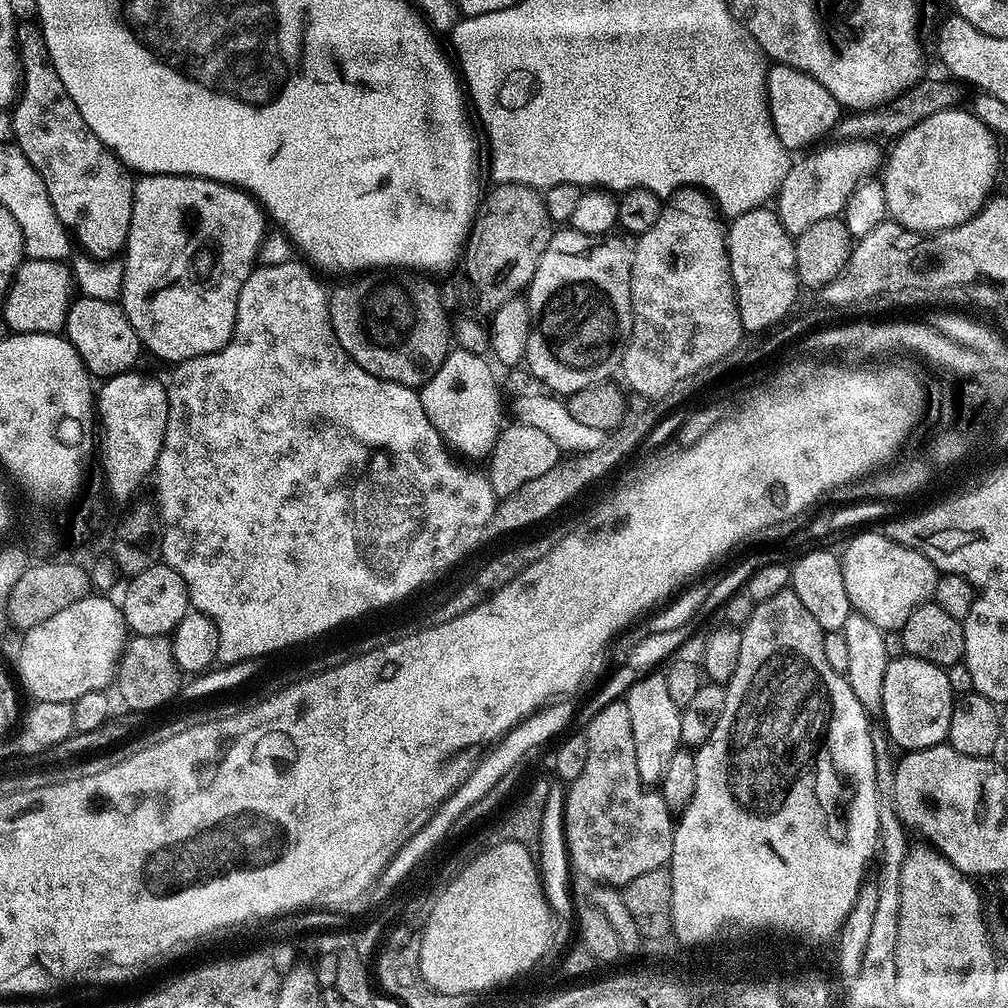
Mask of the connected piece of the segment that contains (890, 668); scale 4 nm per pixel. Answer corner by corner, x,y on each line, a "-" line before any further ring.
907,654
889,660
882,682
882,723
897,749
929,748
948,739
954,693
945,669

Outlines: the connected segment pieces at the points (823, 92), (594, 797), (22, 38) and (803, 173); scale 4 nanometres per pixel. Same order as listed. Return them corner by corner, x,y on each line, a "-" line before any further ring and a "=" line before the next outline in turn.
773,63
768,70
766,90
774,130
785,148
789,150
804,147
807,149
809,147
807,144
819,132
824,132
827,128
829,131
838,119
838,105
830,90
826,90
822,82
818,82
815,77
796,68
793,64
=
623,699
610,702
610,706
606,706
602,710
598,710
598,714
594,714
592,721
586,725
586,735
588,738
588,751
586,757
586,767
583,768
582,774
578,774
578,778
574,778
567,785
566,795
563,803
563,819
565,842
568,848
568,858
571,864
571,871
578,877
585,876
588,880
593,880
599,886
607,886
617,890
623,889
625,884
634,882
634,878
639,878
641,874
647,874
650,870
658,870
665,867
672,859
672,847
674,846
674,812
668,807
668,803
664,800
664,795
655,787
649,786
645,780
640,777
638,772
638,758
634,754
634,730
630,730
630,710
627,703
=
21,20
16,25
16,42
22,79
18,95
11,105
14,143
30,164
42,176
54,213
74,237
75,243
85,248
87,255
97,261
111,261
123,253
128,242
134,176
110,148
104,145
86,126
86,118
74,106
74,98
62,86
58,70
54,70
50,50
44,41
44,32
36,20
=
840,140
829,148
809,151
800,161
789,167
779,192
774,197
774,211
782,226
793,238
800,236
822,218
840,216
848,204
848,197
880,156
879,143
870,140

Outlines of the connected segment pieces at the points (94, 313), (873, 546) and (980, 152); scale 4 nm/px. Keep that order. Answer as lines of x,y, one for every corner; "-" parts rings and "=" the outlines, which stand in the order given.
81,295
69,304
63,331
74,350
78,350
82,362
93,377
116,376
137,367
136,359
140,352
142,353
142,345
134,326
130,326
128,315
119,303
=
883,531
860,532
842,551
842,578
853,609
883,630
899,630
906,618
936,594
936,567
918,550
894,542
=
955,107
930,114
930,118
915,124
893,143
896,145
888,156
888,165
882,177
887,215
909,232
935,234
946,228
955,228
980,211
981,205
989,197
988,190
996,178
996,167
1000,164
1000,152
996,149
997,137
971,111
960,111
959,107

